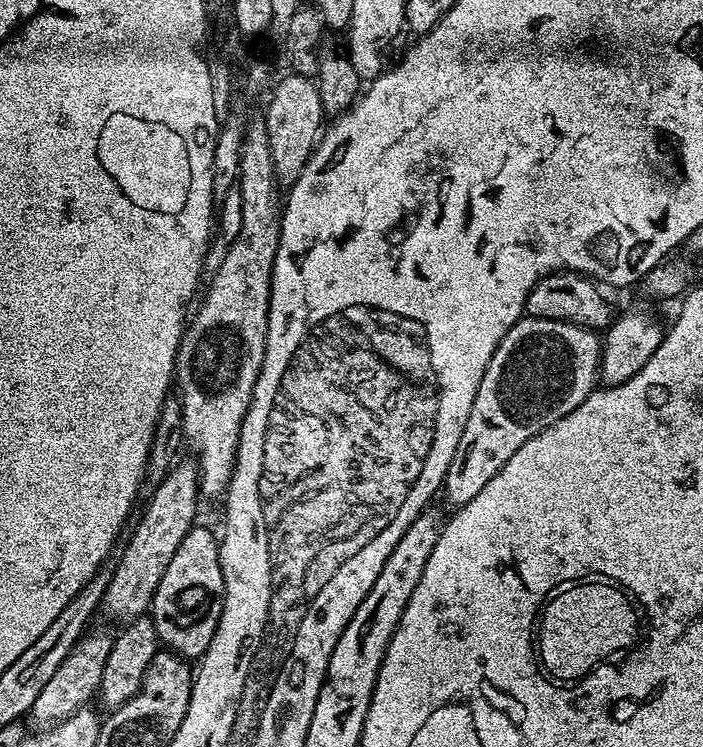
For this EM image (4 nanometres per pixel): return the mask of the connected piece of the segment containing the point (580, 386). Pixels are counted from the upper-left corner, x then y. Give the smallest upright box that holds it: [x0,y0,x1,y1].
[442,316,601,509]

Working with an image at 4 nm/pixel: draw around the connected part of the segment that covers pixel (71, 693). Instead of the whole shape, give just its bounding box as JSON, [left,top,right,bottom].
[30,632,114,730]

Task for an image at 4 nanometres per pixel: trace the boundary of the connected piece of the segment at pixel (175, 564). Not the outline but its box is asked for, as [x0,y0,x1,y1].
[150,526,224,658]

